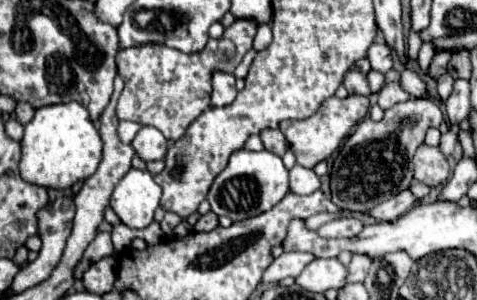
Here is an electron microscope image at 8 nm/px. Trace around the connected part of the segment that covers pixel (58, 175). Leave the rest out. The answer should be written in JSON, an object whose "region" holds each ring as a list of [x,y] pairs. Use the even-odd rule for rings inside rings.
{"region":[[[62,102],[62,104],[42,106],[36,110],[34,118],[24,126],[20,174],[30,184],[62,190],[78,180],[86,180],[96,172],[102,160],[102,148],[104,142],[94,122],[90,120],[90,114],[84,104]]]}

